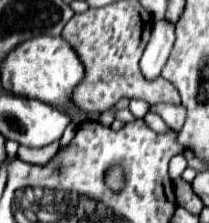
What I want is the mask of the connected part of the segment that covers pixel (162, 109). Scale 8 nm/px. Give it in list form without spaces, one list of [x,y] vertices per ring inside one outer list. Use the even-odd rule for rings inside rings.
[[[155,104],[155,106],[151,106],[151,110],[157,112],[165,120],[165,124],[175,132],[181,130],[185,116],[187,116],[185,106],[181,106],[181,104]]]

